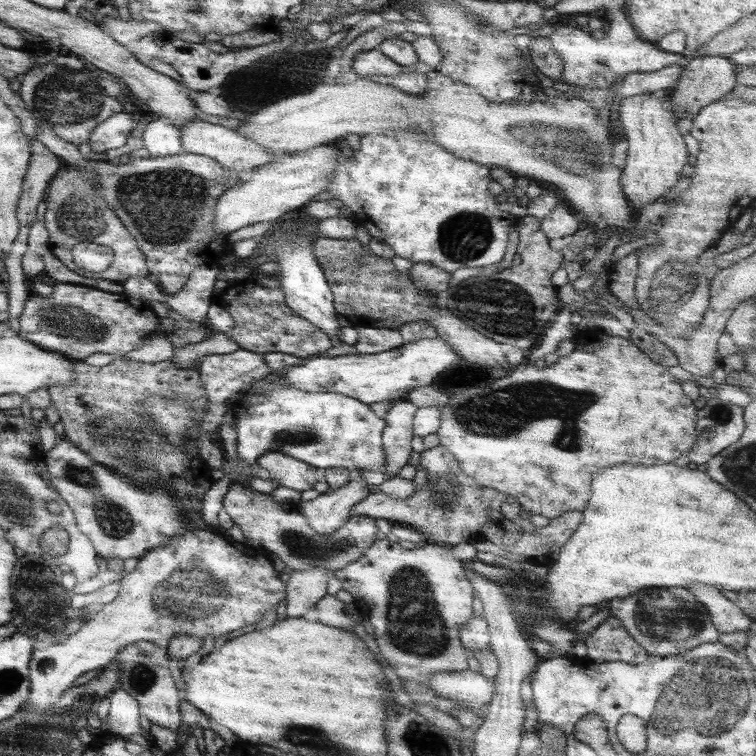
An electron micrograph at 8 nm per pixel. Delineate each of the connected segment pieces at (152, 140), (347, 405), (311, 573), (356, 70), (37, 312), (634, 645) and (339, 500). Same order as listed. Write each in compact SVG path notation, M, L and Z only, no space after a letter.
M164 117L147 123L142 140L143 148L154 158L182 152L178 127Z
M296 388L264 389L236 402L232 410L237 432L236 456L241 462L229 469L235 482L243 481L243 470L250 469L262 455L274 452L300 459L315 466L320 472L338 467L347 468L349 471L367 468L384 472L386 451L382 436L385 419L378 417L369 405L354 397L335 392L304 392Z
M323 566L290 574L285 598L287 618L303 617L323 596L326 596L328 580L332 576L334 574Z
M379 49L370 50L370 52L359 52L353 56L353 74L359 78L372 78L373 76L384 76L393 78L401 72L409 72L410 68L396 64L387 56L382 54Z
M56 283L50 296L31 296L26 301L19 317L20 332L18 336L32 344L50 352L66 355L75 361L82 361L90 354L114 354L120 356L136 351L152 332L160 331L160 318L150 306L144 302L132 300L120 293L109 293L86 285L72 283Z
M612 615L600 623L584 639L587 656L594 663L622 661L640 664L648 659L648 652L638 644L619 620Z
M352 481L333 492L319 494L314 500L300 500L299 512L314 531L329 535L350 520L351 508L370 493L370 486L362 486L362 482Z

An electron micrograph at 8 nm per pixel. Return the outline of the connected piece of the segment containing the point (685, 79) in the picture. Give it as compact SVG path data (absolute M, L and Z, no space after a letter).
M697 56L688 57L688 62L683 66L674 88L668 92L668 98L673 104L673 114L676 119L686 119L698 115L705 106L724 98L733 92L737 83L735 71L737 66L722 56Z

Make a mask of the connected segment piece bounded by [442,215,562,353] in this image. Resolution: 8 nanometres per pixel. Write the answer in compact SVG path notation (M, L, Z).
M527 215L518 220L516 227L519 232L517 253L520 254L520 264L517 268L498 270L497 272L483 273L478 276L466 278L459 284L449 286L442 304L446 304L448 311L454 312L468 327L480 332L484 337L500 344L508 344L524 352L531 350L544 334L554 316L562 308L556 296L557 287L550 279L562 261L561 251L554 250L549 245L549 238L541 231L541 223L534 217Z

